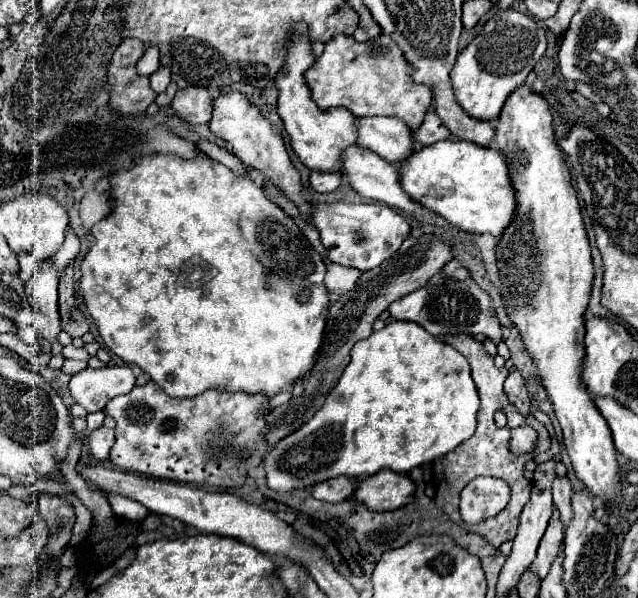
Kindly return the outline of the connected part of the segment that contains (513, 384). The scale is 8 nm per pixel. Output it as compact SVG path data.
M512 371L504 383L504 389L506 389L506 395L508 399L516 405L516 409L520 413L530 413L532 409L532 399L528 395L528 389L526 389L526 383L522 379L522 375L518 371Z

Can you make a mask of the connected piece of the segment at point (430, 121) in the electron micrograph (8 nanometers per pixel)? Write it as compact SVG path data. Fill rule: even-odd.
M428 111L424 117L424 123L418 129L410 129L410 133L418 145L432 145L436 141L448 139L450 135L444 123L440 121L440 117L436 115L436 111Z

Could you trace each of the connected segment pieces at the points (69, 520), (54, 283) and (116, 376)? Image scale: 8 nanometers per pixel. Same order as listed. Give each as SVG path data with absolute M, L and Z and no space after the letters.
M46 493L38 497L38 509L50 527L50 541L46 545L46 551L50 557L60 557L72 535L72 525L76 519L74 509L66 499L52 497Z
M44 261L40 271L37 271L26 285L26 295L34 311L33 327L38 336L54 343L58 339L60 315L58 315L58 271L50 261Z
M128 365L84 369L70 379L70 395L88 413L102 411L106 403L134 387L134 373Z

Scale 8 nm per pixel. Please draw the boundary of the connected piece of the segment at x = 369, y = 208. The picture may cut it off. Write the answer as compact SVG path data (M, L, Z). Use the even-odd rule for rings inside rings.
M376 203L314 205L310 217L314 221L314 227L320 231L320 239L326 247L328 259L364 271L374 269L382 261L392 257L392 253L396 253L396 249L400 249L404 239L410 235L410 223L388 205L376 205Z

